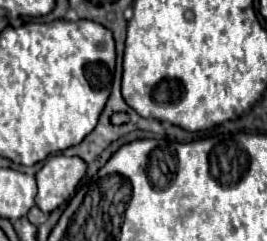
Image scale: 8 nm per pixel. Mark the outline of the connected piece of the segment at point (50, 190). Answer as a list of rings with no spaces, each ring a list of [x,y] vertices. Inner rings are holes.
[[[49,156],[43,168],[37,172],[37,206],[45,214],[59,208],[75,194],[85,170],[85,162],[77,156]]]

